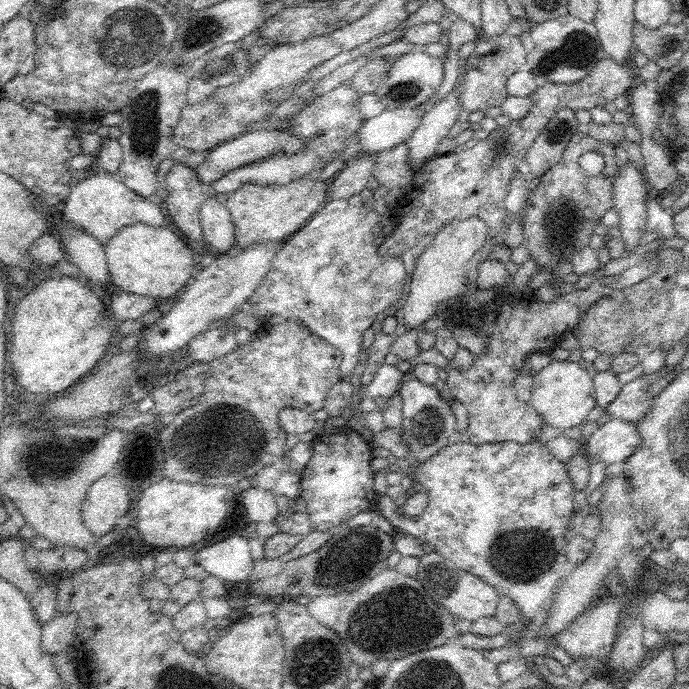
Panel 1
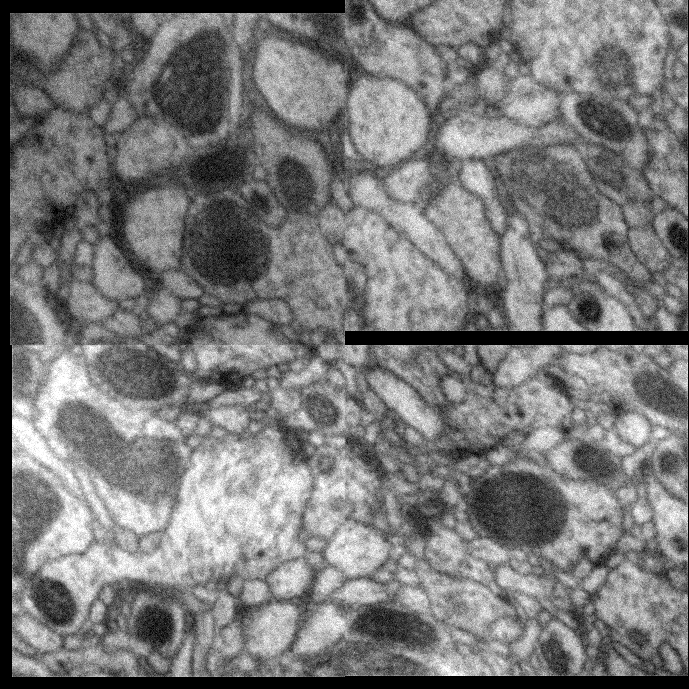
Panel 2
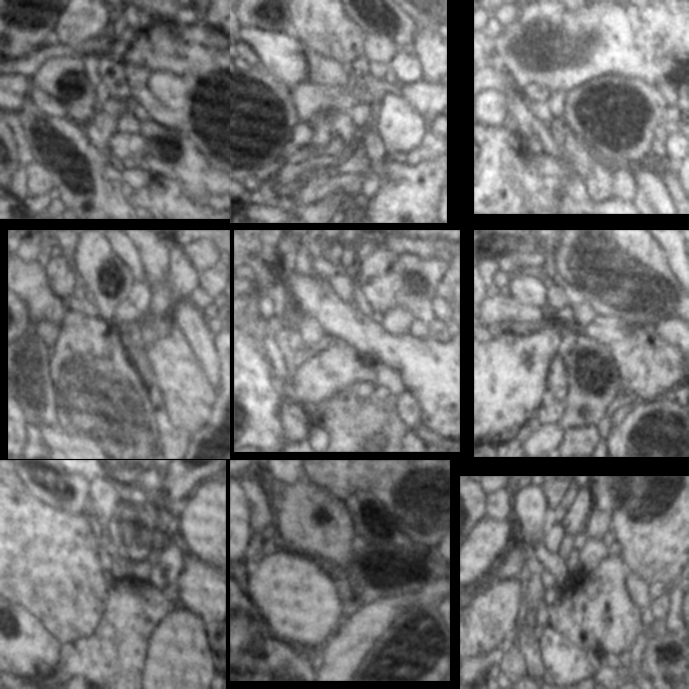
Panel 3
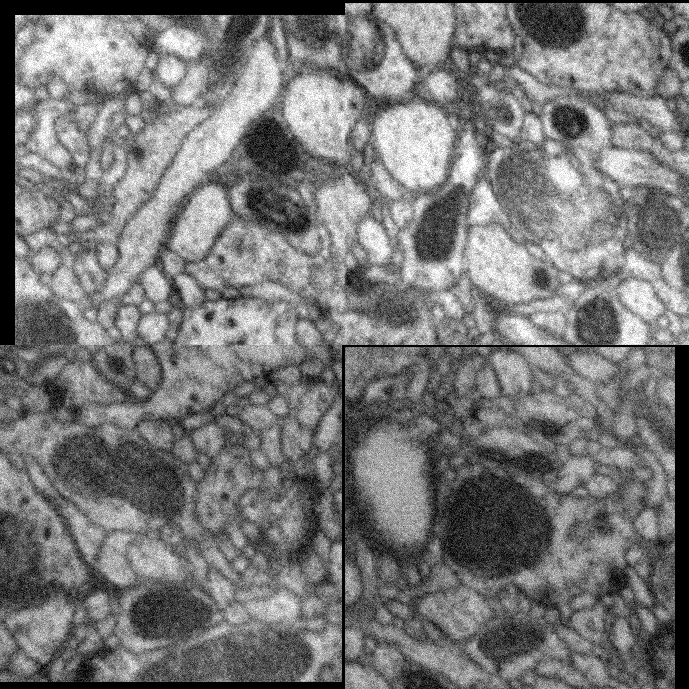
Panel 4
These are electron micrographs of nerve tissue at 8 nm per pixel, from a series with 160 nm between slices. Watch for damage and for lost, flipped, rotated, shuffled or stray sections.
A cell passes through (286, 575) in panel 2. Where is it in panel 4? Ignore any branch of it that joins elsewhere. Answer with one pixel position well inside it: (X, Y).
(285, 607)

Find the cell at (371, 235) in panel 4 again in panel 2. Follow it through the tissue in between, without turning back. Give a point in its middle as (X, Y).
(336, 227)

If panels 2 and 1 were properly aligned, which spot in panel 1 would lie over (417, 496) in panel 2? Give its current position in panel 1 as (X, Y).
(521, 322)

